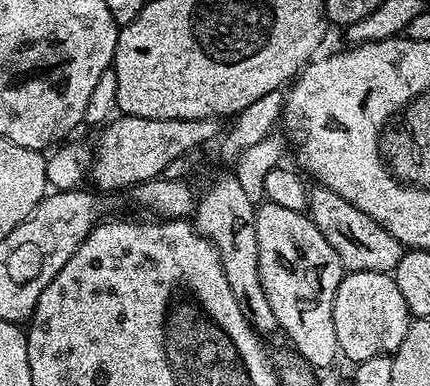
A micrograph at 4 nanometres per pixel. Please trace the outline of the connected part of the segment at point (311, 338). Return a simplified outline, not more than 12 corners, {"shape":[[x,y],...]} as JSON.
{"shape":[[255,210],[261,287],[312,370],[340,356],[345,275],[307,213]]}

